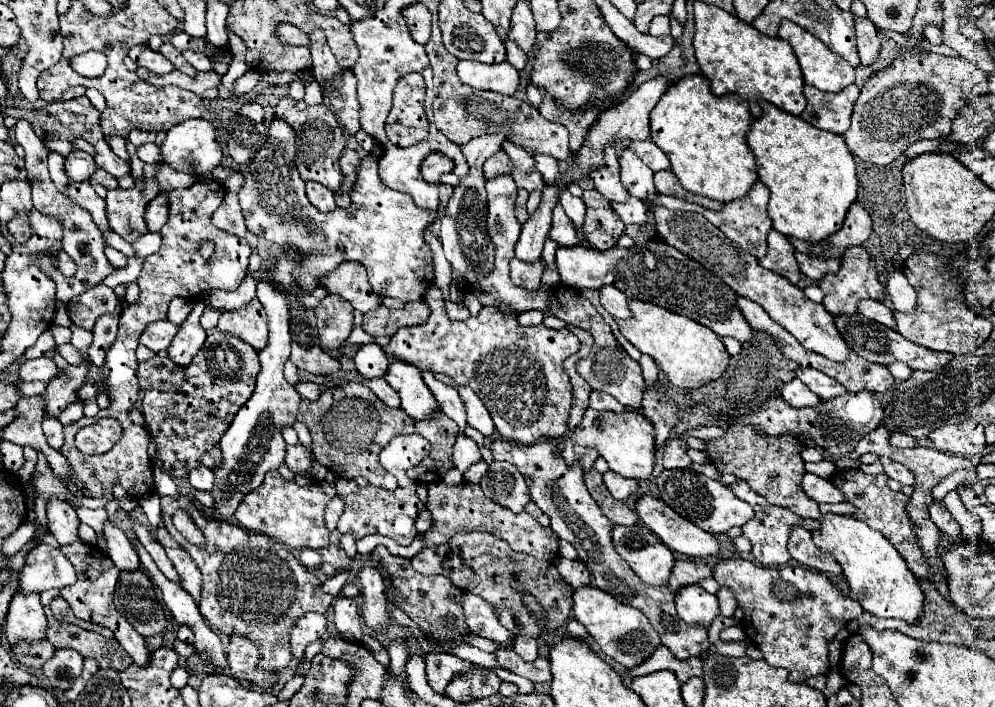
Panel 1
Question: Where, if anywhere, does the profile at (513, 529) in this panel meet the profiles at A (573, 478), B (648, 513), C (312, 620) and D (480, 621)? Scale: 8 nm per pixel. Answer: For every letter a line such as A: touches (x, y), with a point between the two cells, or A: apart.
A: touches (554, 532)
B: apart
C: apart
D: apart

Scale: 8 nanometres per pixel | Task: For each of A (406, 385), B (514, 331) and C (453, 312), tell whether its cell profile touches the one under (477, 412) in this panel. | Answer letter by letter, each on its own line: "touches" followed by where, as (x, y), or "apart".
A: apart
B: touches (481, 402)
C: apart

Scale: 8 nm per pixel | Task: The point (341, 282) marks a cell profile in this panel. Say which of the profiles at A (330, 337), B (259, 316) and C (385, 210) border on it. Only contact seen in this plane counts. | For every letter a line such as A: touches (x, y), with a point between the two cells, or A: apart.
A: touches (343, 298)
B: apart
C: touches (365, 270)

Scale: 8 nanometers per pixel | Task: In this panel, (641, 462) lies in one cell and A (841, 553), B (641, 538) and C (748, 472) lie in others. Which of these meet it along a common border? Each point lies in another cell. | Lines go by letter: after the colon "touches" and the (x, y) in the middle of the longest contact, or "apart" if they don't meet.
A: apart
B: apart
C: apart

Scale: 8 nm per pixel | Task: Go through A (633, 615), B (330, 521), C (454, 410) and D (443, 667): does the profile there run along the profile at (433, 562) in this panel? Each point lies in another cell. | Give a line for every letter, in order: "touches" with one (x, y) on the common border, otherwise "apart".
A: touches (572, 600)
B: apart
C: apart
D: apart

